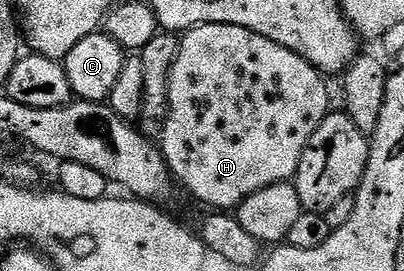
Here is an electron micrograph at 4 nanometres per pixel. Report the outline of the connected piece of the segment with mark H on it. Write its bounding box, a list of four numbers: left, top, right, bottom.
[159,24,329,210]

